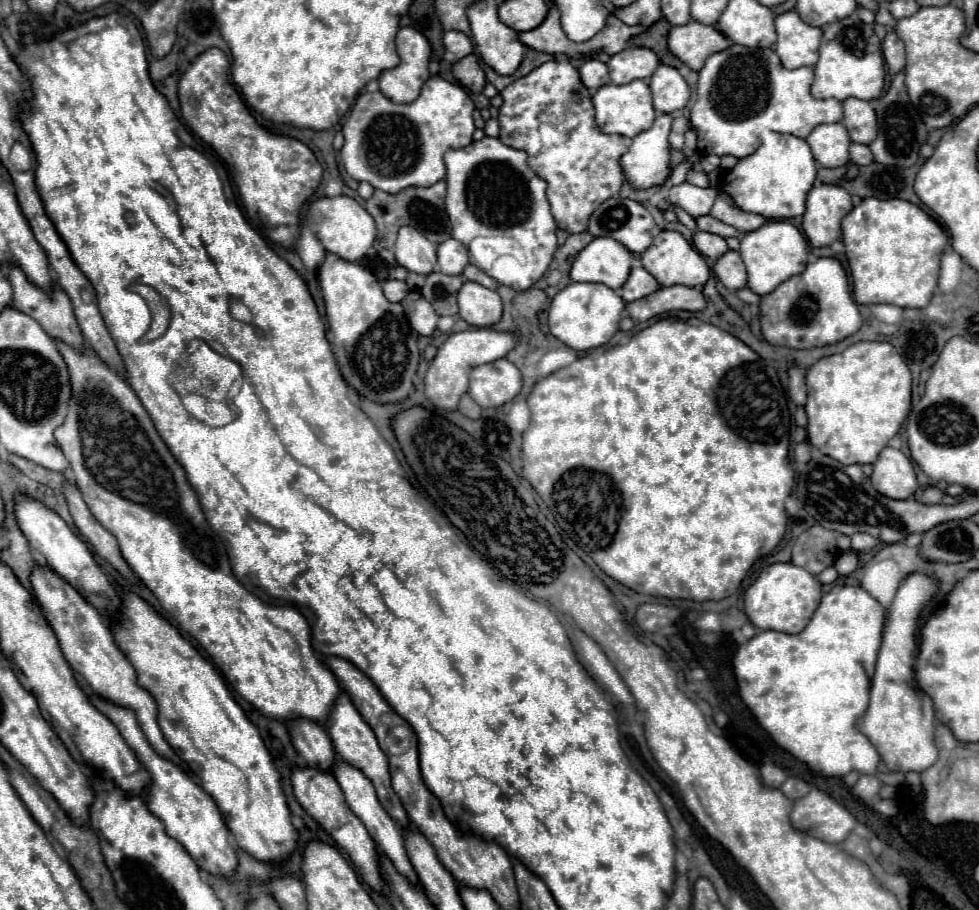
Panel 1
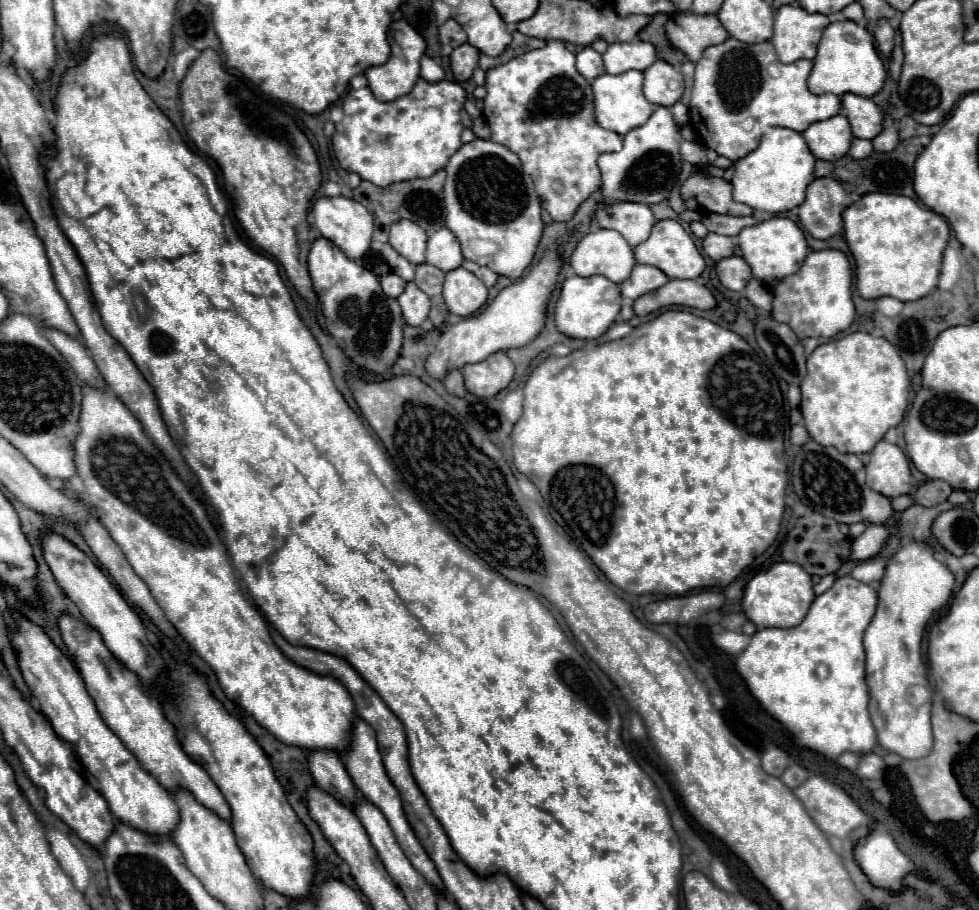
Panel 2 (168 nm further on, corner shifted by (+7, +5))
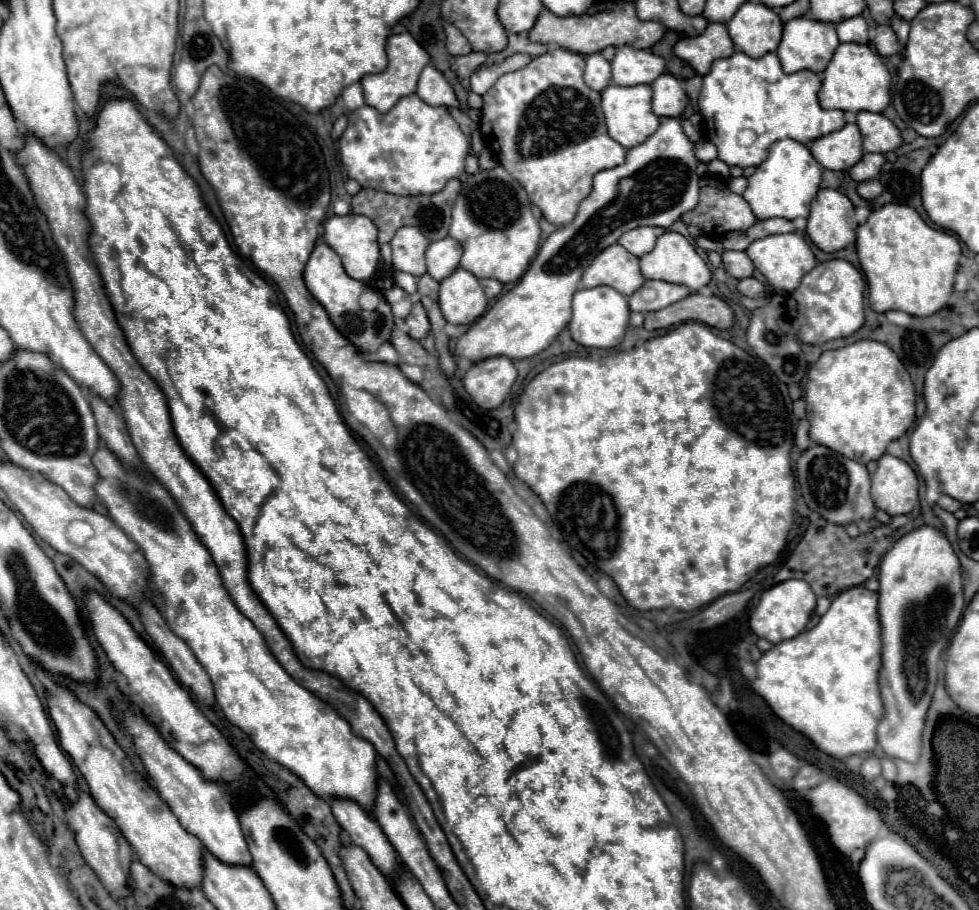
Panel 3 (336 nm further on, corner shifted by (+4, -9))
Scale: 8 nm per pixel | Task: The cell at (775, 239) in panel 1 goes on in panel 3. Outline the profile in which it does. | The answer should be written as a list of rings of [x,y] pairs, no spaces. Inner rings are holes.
[[[783,233],[783,235],[769,235],[769,237],[763,237],[763,239],[757,239],[747,247],[745,253],[753,261],[755,269],[765,275],[767,283],[779,295],[789,295],[791,291],[795,291],[799,287],[803,275],[807,271],[811,271],[817,263],[811,247],[807,245],[807,241],[799,233]]]

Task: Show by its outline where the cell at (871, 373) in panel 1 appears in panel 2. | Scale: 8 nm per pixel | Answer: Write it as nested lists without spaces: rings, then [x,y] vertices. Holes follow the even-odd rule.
[[[862,331],[850,333],[838,341],[816,347],[808,357],[808,375],[800,385],[800,409],[804,415],[804,427],[820,445],[832,445],[840,453],[868,453],[890,427],[896,427],[904,419],[908,407],[908,387],[910,379],[906,365],[892,343],[888,343],[884,337],[872,337],[870,333]]]

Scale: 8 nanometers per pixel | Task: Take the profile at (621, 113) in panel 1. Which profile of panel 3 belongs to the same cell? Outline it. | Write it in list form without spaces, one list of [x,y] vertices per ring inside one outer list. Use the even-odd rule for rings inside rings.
[[[609,85],[601,93],[601,109],[605,115],[609,137],[613,137],[625,149],[641,145],[659,127],[659,117],[651,111],[651,87],[649,85],[639,85],[639,87]]]

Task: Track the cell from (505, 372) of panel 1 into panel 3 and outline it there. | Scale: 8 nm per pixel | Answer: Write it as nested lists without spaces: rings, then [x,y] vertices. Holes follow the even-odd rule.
[[[495,357],[471,365],[463,377],[463,387],[481,409],[497,409],[509,395],[515,379],[517,369],[513,367],[513,361]]]

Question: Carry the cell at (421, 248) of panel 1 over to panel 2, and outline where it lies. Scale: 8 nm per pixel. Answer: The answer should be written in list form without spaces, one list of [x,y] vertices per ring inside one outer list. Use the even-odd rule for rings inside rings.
[[[400,219],[390,227],[390,245],[400,255],[404,255],[412,265],[424,263],[426,239],[426,231],[408,219]]]

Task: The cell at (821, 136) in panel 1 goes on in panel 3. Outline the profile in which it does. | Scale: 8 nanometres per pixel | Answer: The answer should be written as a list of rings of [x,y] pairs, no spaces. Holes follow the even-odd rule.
[[[847,123],[843,129],[823,135],[811,143],[811,155],[819,165],[831,171],[851,169],[863,155],[861,135],[853,123]]]

